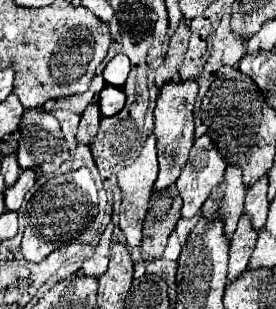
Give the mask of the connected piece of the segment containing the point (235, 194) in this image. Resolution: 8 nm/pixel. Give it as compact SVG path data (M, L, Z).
M228 165L222 183L214 189L214 193L208 195L202 215L212 217L224 217L226 225L226 237L232 239L232 233L236 231L236 223L244 209L244 197L246 197L246 185L242 183L242 169L238 165Z

